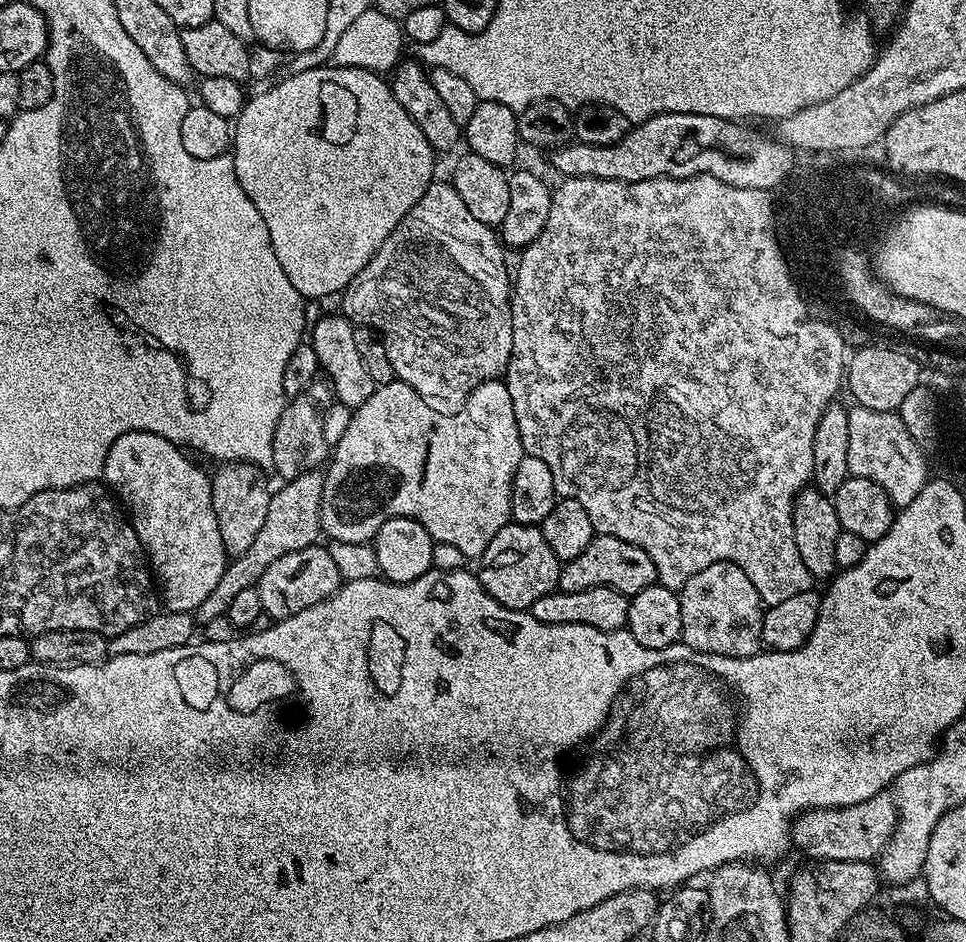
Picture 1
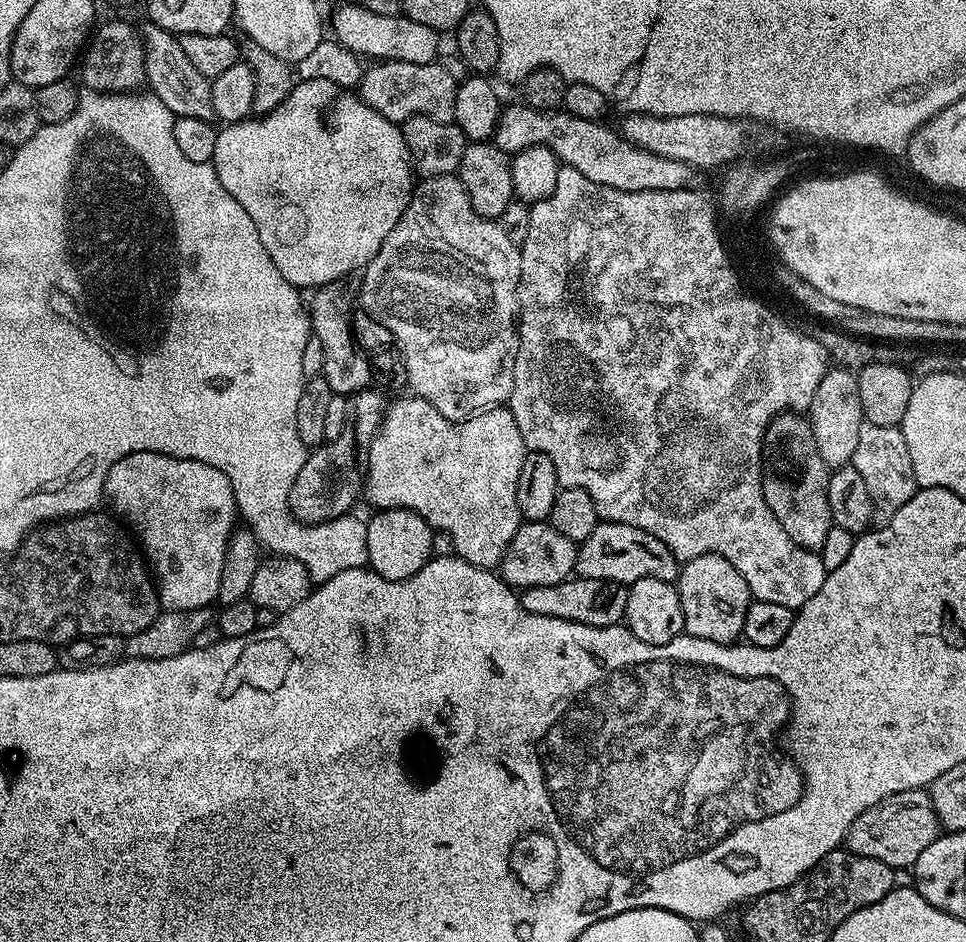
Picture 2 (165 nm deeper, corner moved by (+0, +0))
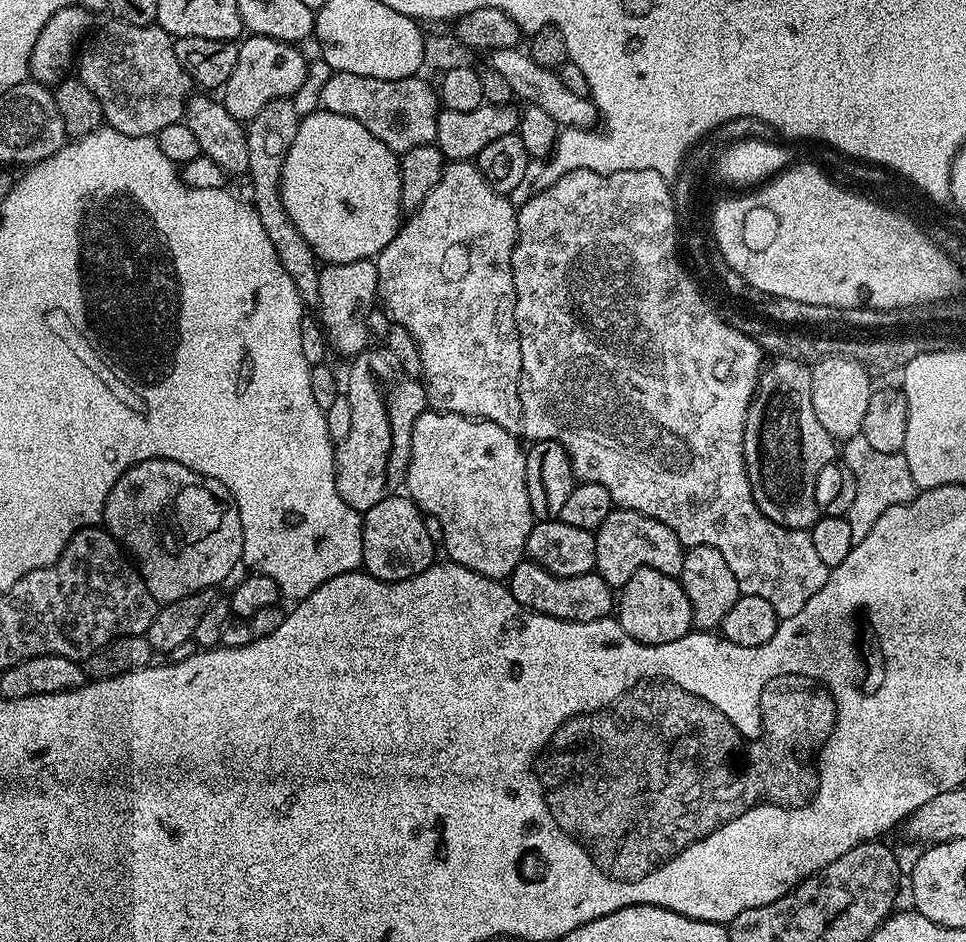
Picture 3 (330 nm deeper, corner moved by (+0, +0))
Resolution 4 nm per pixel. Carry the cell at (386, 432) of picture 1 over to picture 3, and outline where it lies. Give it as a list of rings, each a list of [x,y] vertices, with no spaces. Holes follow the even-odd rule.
[[[426,410],[412,423],[412,445],[410,446],[410,458],[408,459],[408,471],[406,473],[407,495],[415,502],[421,512],[438,518],[438,522],[442,522],[442,530],[444,531],[442,548],[443,551],[448,551],[447,559],[453,564],[466,566],[491,580],[503,581],[520,565],[521,560],[525,559],[526,538],[530,538],[530,530],[534,523],[534,517],[530,510],[530,498],[526,490],[526,452],[523,447],[520,449],[520,442],[517,437],[510,435],[506,430],[502,430],[502,426],[498,426],[494,422],[474,420],[470,416],[459,416],[449,412]]]

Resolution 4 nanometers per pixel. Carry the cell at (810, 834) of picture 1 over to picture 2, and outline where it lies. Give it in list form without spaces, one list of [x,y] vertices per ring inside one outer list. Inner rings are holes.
[[[912,788],[909,792],[890,794],[882,802],[870,806],[870,810],[858,814],[848,831],[846,848],[866,858],[878,858],[878,862],[886,862],[886,866],[894,870],[911,869],[918,854],[922,854],[941,832],[931,795],[923,788]]]

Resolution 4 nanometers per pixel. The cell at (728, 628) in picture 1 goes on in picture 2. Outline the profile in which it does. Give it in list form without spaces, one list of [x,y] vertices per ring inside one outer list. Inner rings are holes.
[[[702,554],[693,560],[683,561],[678,577],[680,601],[682,602],[682,618],[684,619],[684,632],[694,638],[702,638],[719,644],[737,643],[744,635],[744,623],[746,622],[746,610],[754,597],[752,591],[746,586],[746,578],[726,562],[718,554]]]

